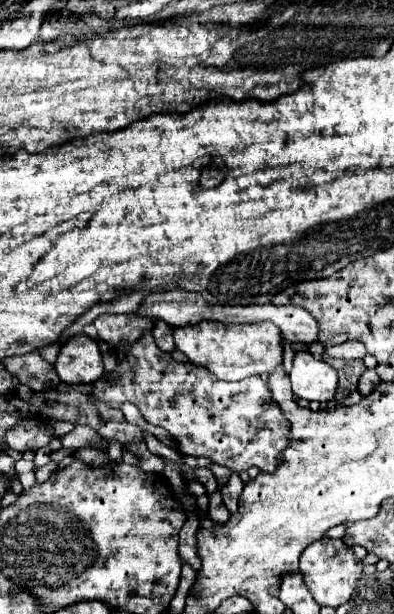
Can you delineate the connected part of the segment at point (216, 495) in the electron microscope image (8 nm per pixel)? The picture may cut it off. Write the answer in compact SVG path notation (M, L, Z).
M219 490L208 495L209 507L206 511L206 515L217 526L223 526L225 522L229 522L229 510L225 508L225 504L222 499L222 495Z

